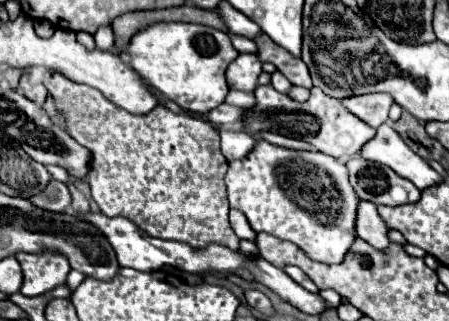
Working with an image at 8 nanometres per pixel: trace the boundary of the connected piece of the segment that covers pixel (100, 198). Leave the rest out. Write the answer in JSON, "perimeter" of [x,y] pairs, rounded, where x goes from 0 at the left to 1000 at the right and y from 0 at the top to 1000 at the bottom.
{"perimeter":[[[98,231],[98,268],[125,305],[125,336],[143,349],[156,424],[205,474],[205,517],[192,561],[227,667],[276,673],[343,741],[396,748],[437,773],[486,754],[530,779],[535,748],[508,692],[508,623],[499,579],[508,511],[490,480],[490,424],[477,386],[419,355],[392,355],[365,324],[352,324],[325,361],[298,361],[245,324],[245,312],[232,312],[227,287],[192,262],[165,262],[160,249],[147,249],[147,237],[129,231]]]}

